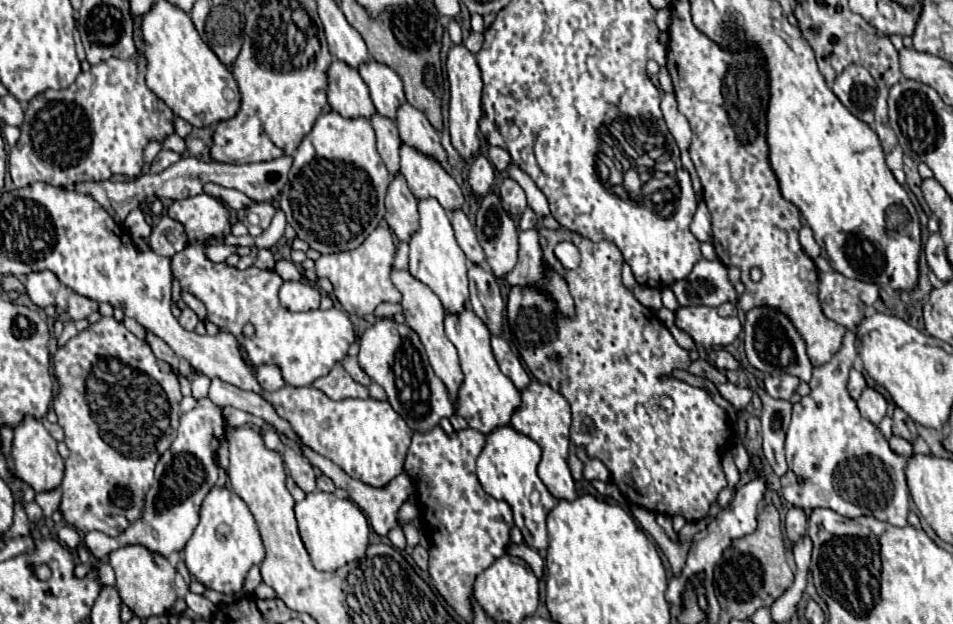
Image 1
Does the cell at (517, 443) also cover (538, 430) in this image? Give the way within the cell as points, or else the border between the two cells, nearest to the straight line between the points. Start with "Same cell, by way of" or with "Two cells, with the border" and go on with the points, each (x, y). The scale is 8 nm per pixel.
Two cells, with the border (511, 425), (519, 434), (532, 438), (533, 442), (536, 442), (541, 447), (542, 456), (538, 467), (539, 478), (541, 478), (547, 490), (558, 501)

